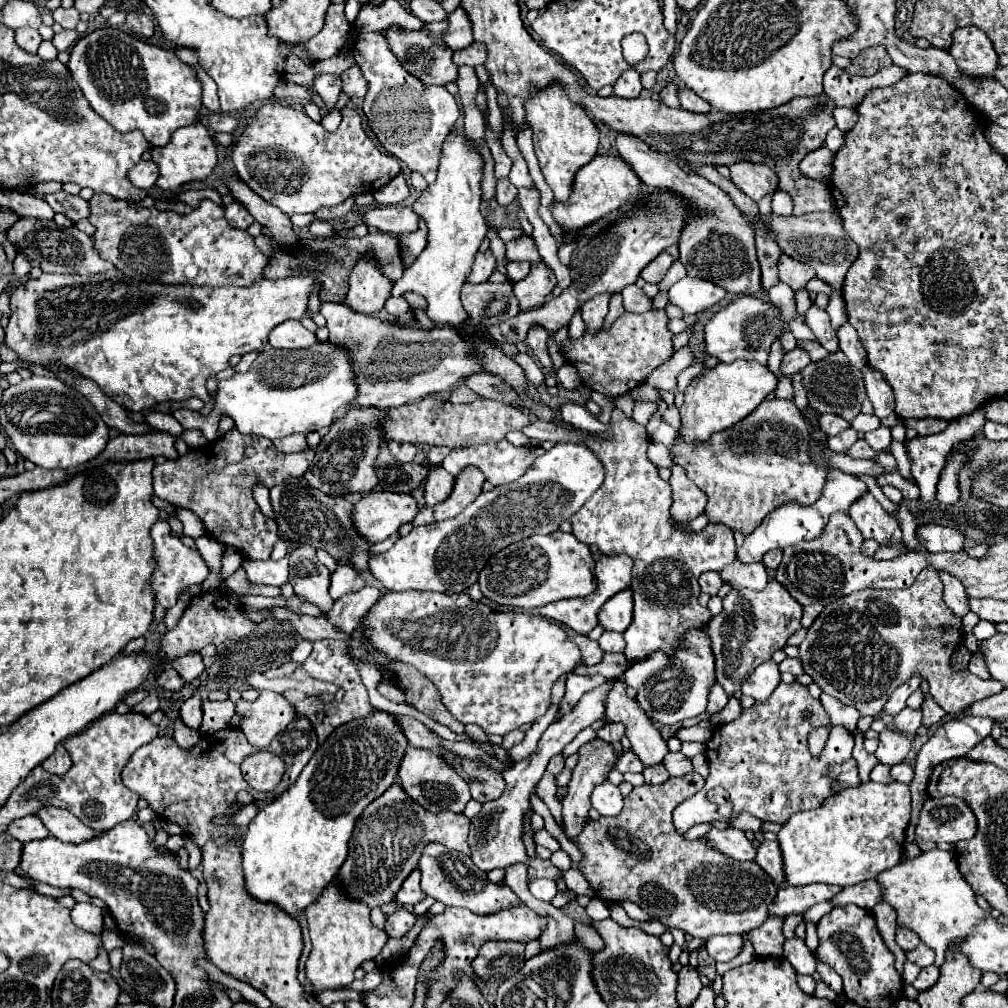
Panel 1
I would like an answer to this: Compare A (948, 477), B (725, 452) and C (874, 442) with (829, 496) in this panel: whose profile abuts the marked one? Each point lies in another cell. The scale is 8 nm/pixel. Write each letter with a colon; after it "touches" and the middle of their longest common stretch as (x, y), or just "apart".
A: apart
B: touches (822, 487)
C: apart

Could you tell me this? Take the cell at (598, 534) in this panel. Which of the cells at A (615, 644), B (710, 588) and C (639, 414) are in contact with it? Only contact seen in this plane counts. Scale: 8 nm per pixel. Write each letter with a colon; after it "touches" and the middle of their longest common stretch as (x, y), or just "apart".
A: touches (624, 642)
B: touches (701, 574)
C: touches (638, 422)

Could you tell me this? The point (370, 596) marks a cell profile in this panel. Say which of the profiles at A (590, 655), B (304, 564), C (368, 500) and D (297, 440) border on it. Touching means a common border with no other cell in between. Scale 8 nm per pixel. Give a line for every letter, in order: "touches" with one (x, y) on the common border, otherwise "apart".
A: apart
B: touches (331, 608)
C: apart
D: apart

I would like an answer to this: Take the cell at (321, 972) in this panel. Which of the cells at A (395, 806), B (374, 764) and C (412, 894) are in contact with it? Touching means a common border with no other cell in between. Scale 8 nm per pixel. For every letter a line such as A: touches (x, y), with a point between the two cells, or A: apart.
A: touches (355, 900)
B: touches (319, 896)
C: apart

